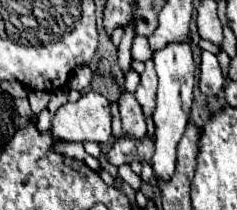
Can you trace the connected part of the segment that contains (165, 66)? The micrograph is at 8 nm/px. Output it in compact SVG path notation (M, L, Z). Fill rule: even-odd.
M171 42L161 50L153 52L153 64L159 78L157 88L157 108L153 112L155 120L155 156L153 156L153 170L155 176L167 180L175 172L177 162L177 144L183 136L183 130L189 122L191 102L193 102L193 84L195 84L195 62L189 42Z

